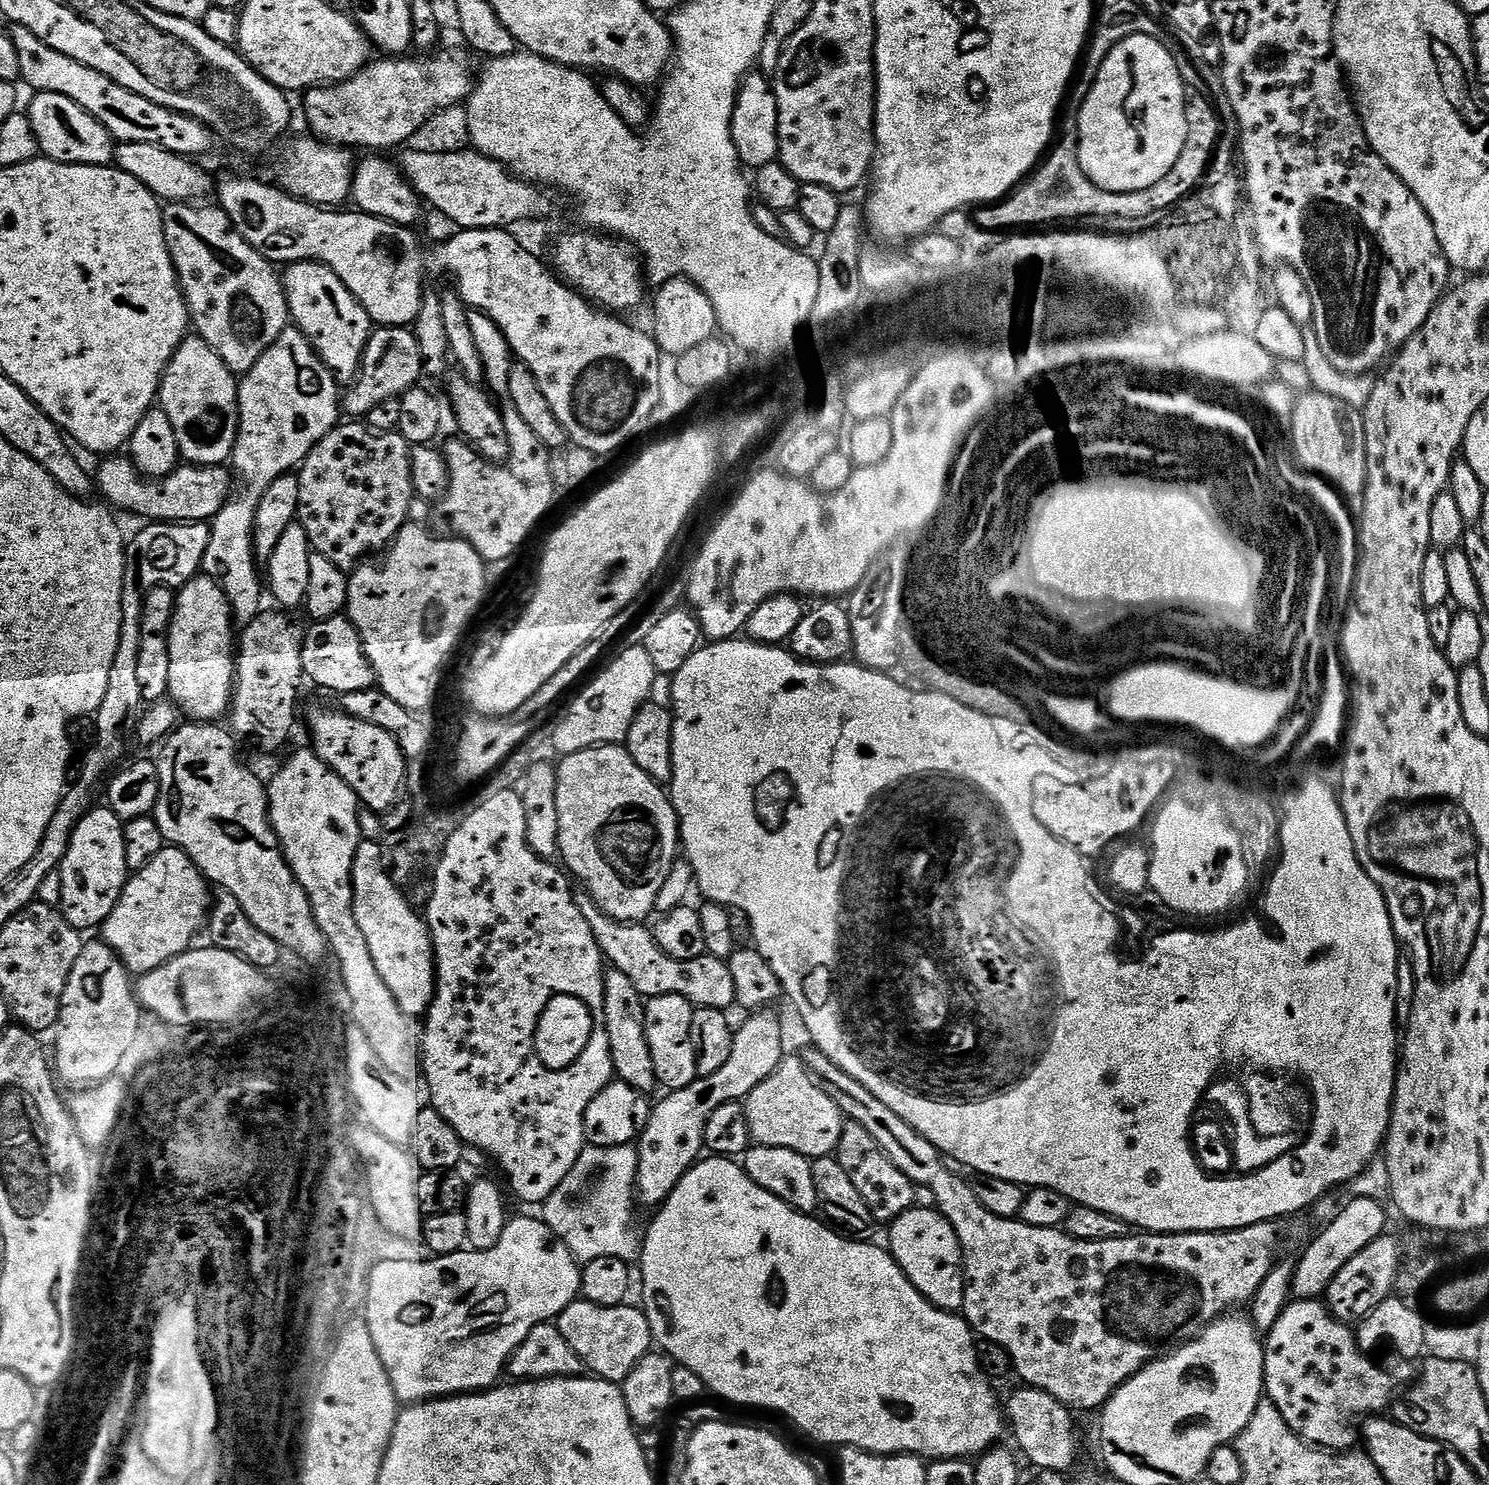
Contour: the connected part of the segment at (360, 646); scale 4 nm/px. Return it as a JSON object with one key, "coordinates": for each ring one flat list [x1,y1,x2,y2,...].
{"coordinates":[[347,615,317,620,311,627,305,631,302,646,302,666,309,681,337,694,366,690,376,684,376,674,366,656,364,643]]}

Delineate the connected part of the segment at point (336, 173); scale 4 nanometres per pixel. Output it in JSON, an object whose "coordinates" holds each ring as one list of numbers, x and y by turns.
{"coordinates":[[311,134,300,136,297,140,289,139,283,145,284,153,276,160,272,172,275,183,291,196,307,200,309,204,321,206,340,206,349,199,352,190,352,174,354,171,353,149,348,146,326,144]]}

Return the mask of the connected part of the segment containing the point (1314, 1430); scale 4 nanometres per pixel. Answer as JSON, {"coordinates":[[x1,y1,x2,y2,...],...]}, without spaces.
{"coordinates":[[1297,1300,1291,1301,1286,1305,1285,1311,1282,1313,1278,1322,1274,1324,1270,1332,1267,1333,1264,1340,1264,1390,1267,1399,1274,1402,1274,1406,1278,1406,1278,1414,1282,1414,1282,1418,1286,1418,1286,1426,1290,1426,1290,1430,1294,1430,1294,1434,1298,1434,1301,1440,1318,1448,1323,1448,1333,1454,1344,1454,1349,1450,1355,1449,1358,1444,1358,1429,1363,1421,1369,1418,1379,1417,1381,1414,1393,1407,1392,1400,1392,1380,1372,1361,1373,1357,1362,1351,1360,1343,1356,1341,1356,1333,1353,1329,1343,1321,1336,1319,1329,1311,1327,1305,1323,1302,1314,1300]]}

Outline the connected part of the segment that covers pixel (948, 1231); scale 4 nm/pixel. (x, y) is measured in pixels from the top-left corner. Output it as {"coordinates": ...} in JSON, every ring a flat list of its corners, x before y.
{"coordinates":[[914,1206,904,1212,897,1220,891,1221,887,1247,890,1249,896,1265,906,1274,906,1278,937,1308,945,1312,959,1313,964,1307,964,1251,958,1242,958,1234,946,1222,946,1218,935,1207,920,1208]]}

